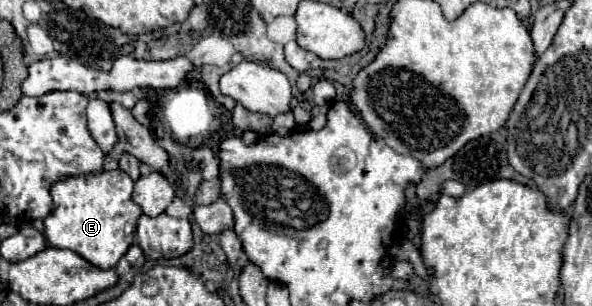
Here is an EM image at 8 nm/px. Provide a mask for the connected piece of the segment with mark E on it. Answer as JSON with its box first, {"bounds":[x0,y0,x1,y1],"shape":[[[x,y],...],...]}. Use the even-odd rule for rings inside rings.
{"bounds":[45,171,141,269],"shape":[[[101,171],[95,175],[87,177],[73,177],[65,179],[63,183],[55,183],[51,187],[51,197],[53,197],[53,211],[45,217],[45,239],[49,241],[51,247],[57,249],[69,249],[93,263],[99,269],[111,269],[117,265],[117,261],[127,253],[131,243],[135,241],[135,229],[137,229],[137,219],[141,217],[141,209],[137,203],[131,199],[133,193],[133,181],[127,173],[123,171]]]}

